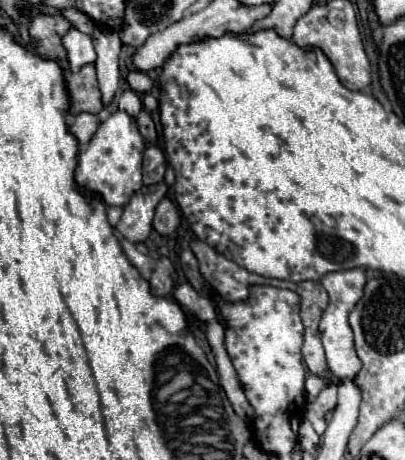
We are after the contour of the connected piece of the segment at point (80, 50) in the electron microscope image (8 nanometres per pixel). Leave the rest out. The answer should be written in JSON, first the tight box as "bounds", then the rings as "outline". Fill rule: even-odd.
{"bounds":[63,29,97,73],"outline":[[[69,29],[69,33],[63,37],[63,47],[69,55],[69,63],[71,63],[71,71],[75,73],[75,69],[81,69],[87,63],[93,63],[97,59],[91,35],[85,35],[77,29]]]}

